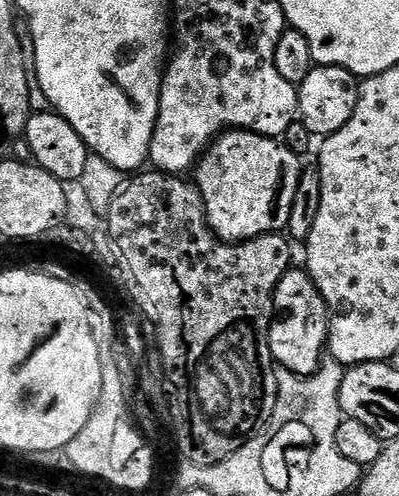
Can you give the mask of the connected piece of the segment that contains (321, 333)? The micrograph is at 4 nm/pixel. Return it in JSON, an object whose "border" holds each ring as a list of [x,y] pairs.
{"border":[[[290,269],[283,276],[273,294],[273,309],[275,318],[269,325],[267,351],[273,354],[274,364],[296,375],[314,375],[327,351],[329,311],[308,271]]]}

